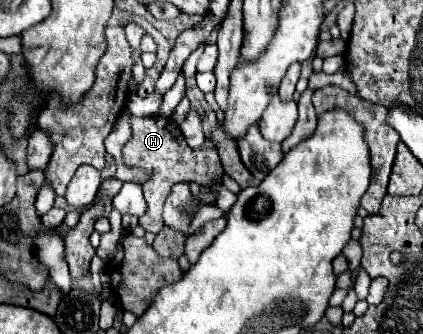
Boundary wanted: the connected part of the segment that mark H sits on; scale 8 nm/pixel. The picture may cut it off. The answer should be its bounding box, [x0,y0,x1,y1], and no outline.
[123,116,223,234]

